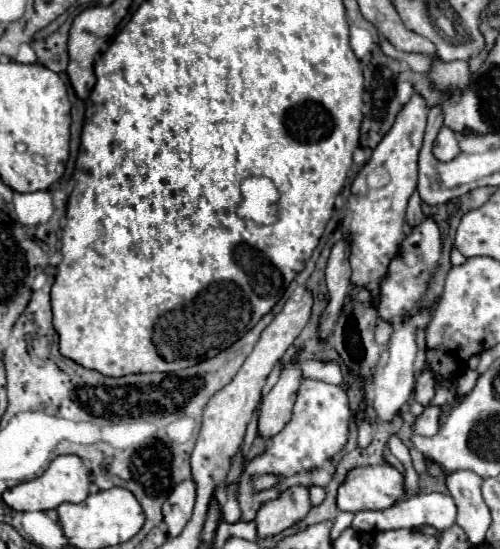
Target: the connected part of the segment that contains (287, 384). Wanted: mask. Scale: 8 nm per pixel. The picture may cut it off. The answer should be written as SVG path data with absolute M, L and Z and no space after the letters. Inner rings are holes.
M292 360L282 368L278 382L268 392L268 396L262 400L258 432L266 440L278 434L290 420L292 406L296 402L296 394L300 388L300 380L302 380L302 372L298 368L298 362Z

